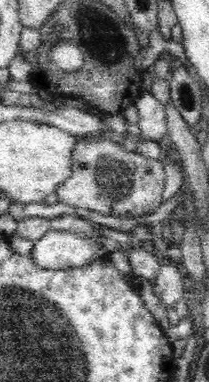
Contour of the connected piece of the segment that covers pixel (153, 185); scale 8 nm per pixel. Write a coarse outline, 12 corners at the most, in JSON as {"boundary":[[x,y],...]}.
{"boundary":[[79,137],[57,202],[119,218],[162,205],[160,159]]}

